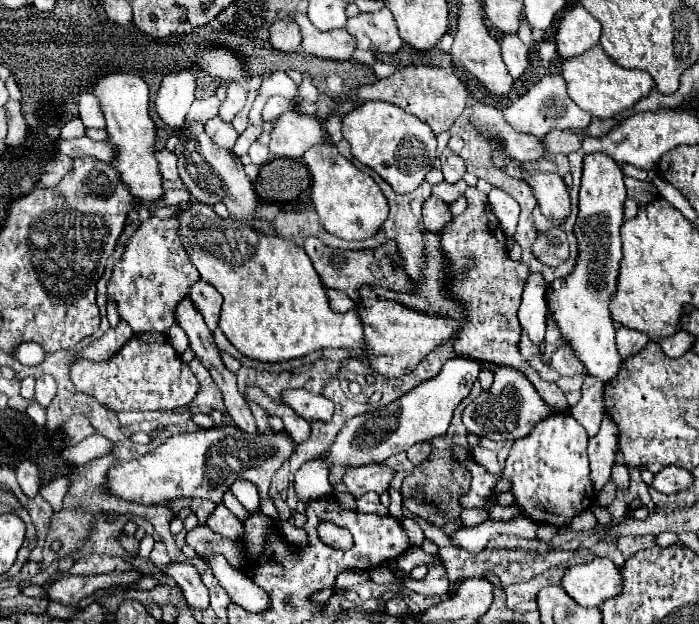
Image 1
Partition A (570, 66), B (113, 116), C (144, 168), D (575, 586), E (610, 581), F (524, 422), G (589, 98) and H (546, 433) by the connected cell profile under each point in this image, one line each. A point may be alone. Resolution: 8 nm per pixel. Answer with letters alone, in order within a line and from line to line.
A G
B C
D E
F
H

